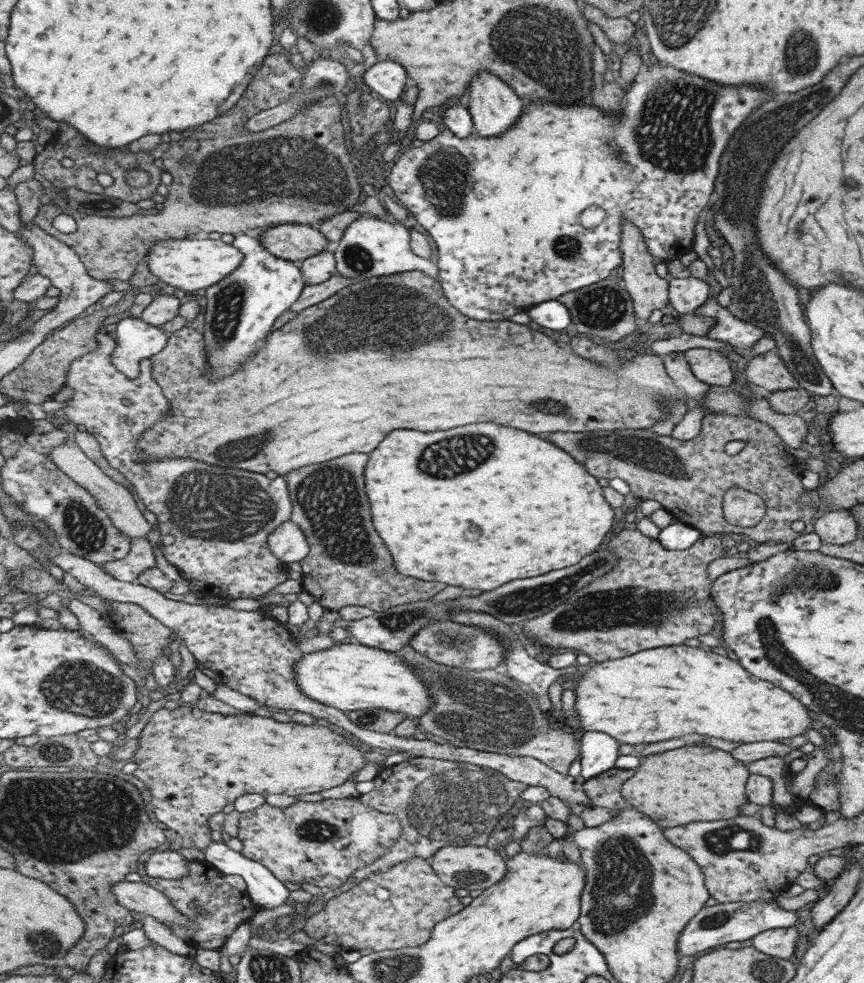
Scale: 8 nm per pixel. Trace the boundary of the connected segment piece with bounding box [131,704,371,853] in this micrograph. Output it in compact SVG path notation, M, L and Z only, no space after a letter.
M181 704L174 710L161 707L147 721L139 737L138 748L131 761L138 767L133 773L151 793L153 813L159 822L181 835L186 843L206 852L211 840L210 820L225 806L235 804L245 794L297 795L319 793L345 784L371 761L368 750L355 748L337 732L321 725L277 722L272 717L245 713L226 715L201 710L195 704Z

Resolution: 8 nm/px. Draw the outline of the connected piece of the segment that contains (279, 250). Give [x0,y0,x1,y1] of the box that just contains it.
[259,224,334,262]

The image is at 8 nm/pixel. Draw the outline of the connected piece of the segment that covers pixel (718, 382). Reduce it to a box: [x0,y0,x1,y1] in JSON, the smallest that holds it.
[684,348,734,387]

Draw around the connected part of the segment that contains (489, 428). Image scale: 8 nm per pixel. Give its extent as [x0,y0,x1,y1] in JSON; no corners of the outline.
[365,422,614,590]

